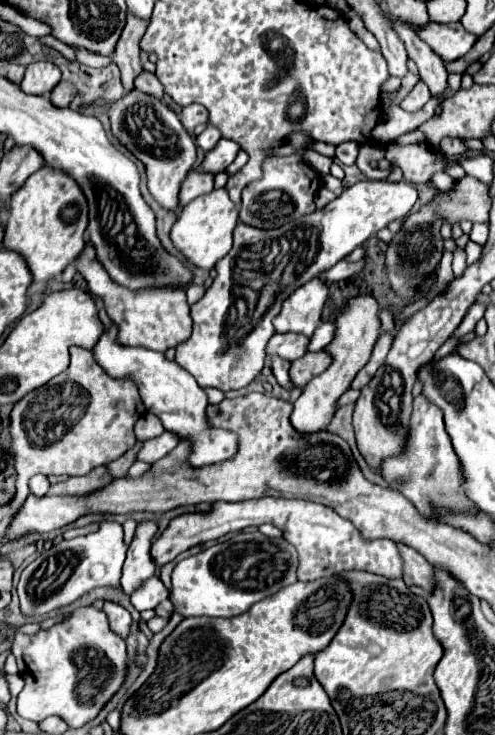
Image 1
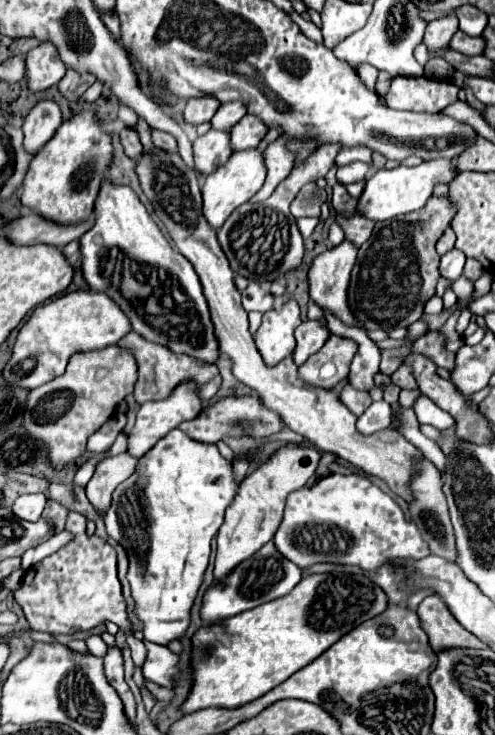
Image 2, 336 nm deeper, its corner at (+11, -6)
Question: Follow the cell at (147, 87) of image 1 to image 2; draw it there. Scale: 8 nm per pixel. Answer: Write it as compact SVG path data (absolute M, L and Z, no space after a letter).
M152 130L152 140L154 140L154 146L158 150L164 150L168 154L178 154L178 148L176 148L176 140L166 134L166 132L160 132L160 130Z

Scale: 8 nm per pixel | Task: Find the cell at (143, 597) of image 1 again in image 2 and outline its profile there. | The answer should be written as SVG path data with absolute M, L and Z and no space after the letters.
M146 642L146 648L148 648L148 658L142 668L144 678L158 684L158 686L174 688L176 674L180 672L178 670L178 656L172 654L166 646Z

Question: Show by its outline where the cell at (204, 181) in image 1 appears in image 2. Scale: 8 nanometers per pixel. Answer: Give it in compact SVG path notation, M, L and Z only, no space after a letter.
M210 130L208 134L200 136L194 142L194 160L196 160L196 168L208 176L212 174L220 164L224 164L232 154L232 146L230 146L230 136L228 132L220 132L220 130Z

